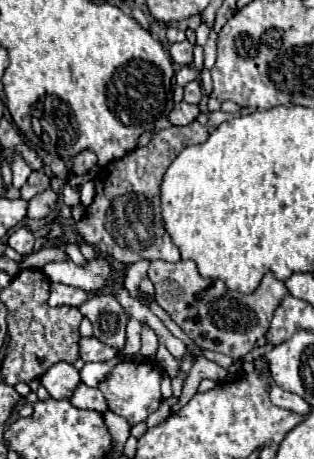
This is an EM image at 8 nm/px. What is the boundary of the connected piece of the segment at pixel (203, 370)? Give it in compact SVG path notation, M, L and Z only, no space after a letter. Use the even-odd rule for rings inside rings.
M198 357L198 359L194 361L190 373L188 373L188 379L186 379L184 389L182 389L182 397L178 399L176 407L180 409L182 405L186 405L186 401L196 393L198 383L200 383L202 379L208 377L208 379L214 379L214 381L222 381L222 379L226 379L226 375L228 375L228 371L226 371L224 367L220 367L218 363L208 361L206 357Z

